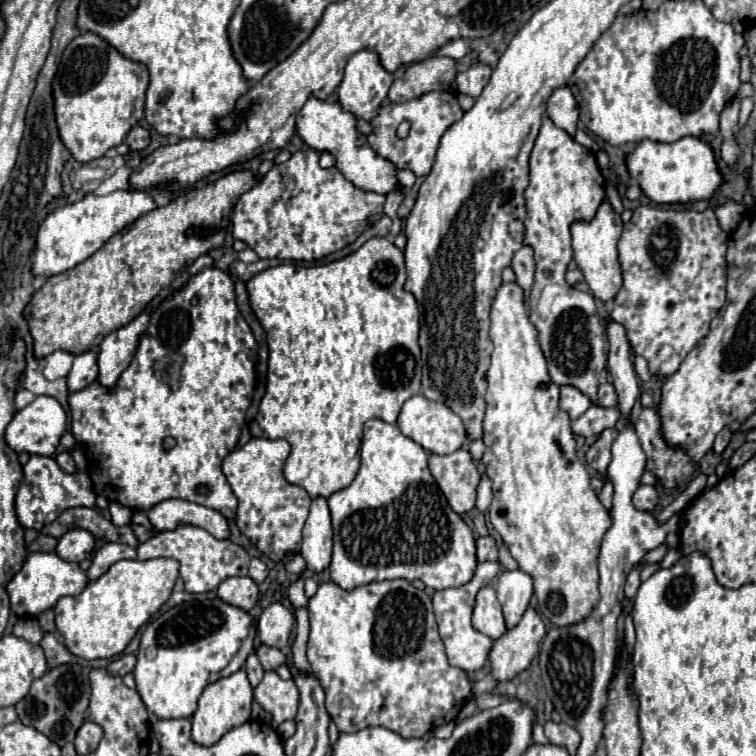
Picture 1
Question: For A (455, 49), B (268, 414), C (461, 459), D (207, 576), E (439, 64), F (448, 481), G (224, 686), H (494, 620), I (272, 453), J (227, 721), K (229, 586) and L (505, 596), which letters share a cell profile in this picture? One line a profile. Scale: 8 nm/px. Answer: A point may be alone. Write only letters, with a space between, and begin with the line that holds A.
A
B
C F
D
E
G J
H
I
K
L

